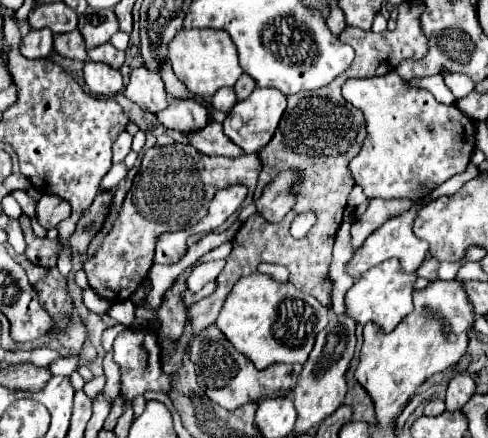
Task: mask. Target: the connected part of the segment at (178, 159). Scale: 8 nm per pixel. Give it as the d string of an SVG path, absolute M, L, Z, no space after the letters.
M174 143L170 147L154 145L148 149L144 153L138 175L134 177L134 185L126 195L118 221L114 223L98 253L88 263L84 263L90 287L112 303L130 299L152 267L156 237L166 231L178 231L194 225L200 217L206 215L208 201L212 199L214 191L222 187L240 183L248 189L240 209L254 203L253 193L258 179L256 173L260 169L262 163L258 163L256 153L234 159L208 157L202 153L192 153L190 143Z

